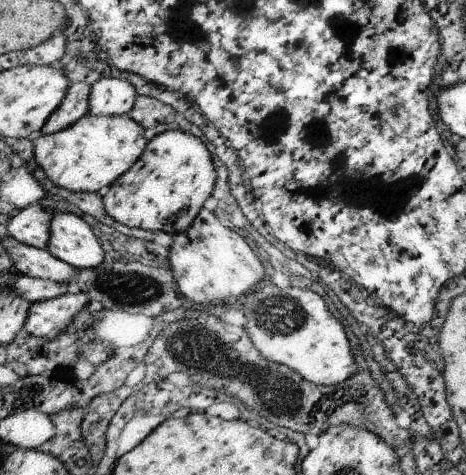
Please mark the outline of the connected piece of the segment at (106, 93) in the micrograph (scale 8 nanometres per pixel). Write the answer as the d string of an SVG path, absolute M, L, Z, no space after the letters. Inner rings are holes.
M102 78L90 86L88 112L92 116L126 116L136 102L136 88L120 78Z

